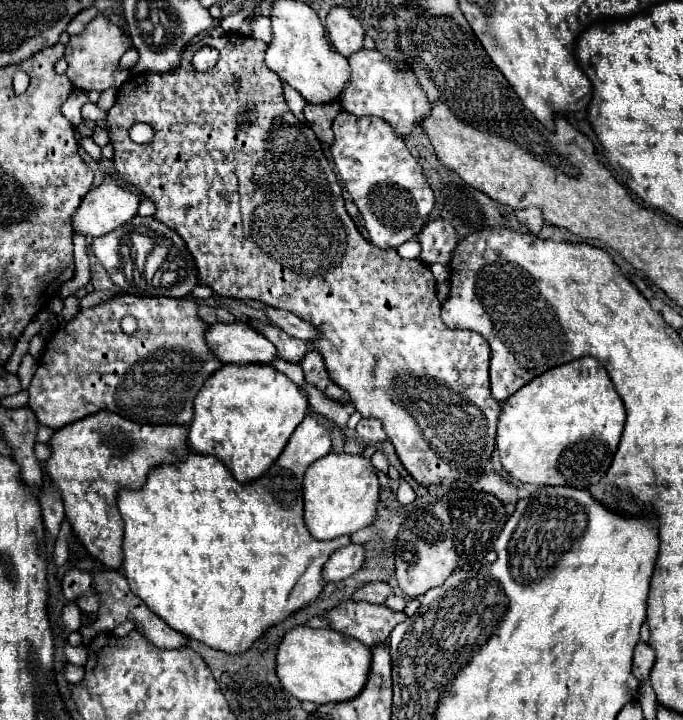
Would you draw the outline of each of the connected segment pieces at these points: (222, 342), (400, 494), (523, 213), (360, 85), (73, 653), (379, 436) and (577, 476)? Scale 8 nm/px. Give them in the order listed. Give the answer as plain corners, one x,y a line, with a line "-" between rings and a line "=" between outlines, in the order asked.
245,322
209,326
205,338
225,364
273,364
281,358
277,348
=
403,480
403,482
399,484
399,490
397,490
397,502
403,504
403,506
407,506
407,504
411,504
415,498
417,498
417,496
415,496
413,488
=
525,208
525,210
515,210
515,218
531,232
531,234
539,234
539,230
543,228
545,220
539,212
539,208
=
377,50
355,52
355,56
349,58
349,64
351,64
351,82
341,96
341,106
349,114
379,116
393,126
395,134
401,140
411,136
411,128
415,124
421,124
431,114
431,102
427,100
427,94
421,92
419,80
415,78
407,64
403,64
403,70
399,70
395,68
393,60
389,60
=
67,643
63,647
63,651
70,663
80,667
84,667
87,663
88,654
85,644
74,647
=
361,418
355,430
357,430
357,440
365,444
377,444
387,438
383,432
383,426
375,418
=
579,358
551,368
503,402
497,450
511,478
537,486
589,488
597,484
617,452
625,426
625,406
595,358

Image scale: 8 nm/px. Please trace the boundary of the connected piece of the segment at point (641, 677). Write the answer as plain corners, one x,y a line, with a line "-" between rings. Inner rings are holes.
639,642
635,648
635,658
633,658
633,674
639,682
645,682
651,674
651,668
655,664
655,652
649,644

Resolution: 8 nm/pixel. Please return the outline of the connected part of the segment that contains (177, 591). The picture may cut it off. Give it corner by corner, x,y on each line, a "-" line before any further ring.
307,416
299,426
297,430
293,432
293,436
289,438
283,454
277,458
277,462
273,464
273,468
261,476
259,480
255,482
249,482
249,484
241,484
237,482
231,472
223,466
221,460
217,460
215,456
201,456
201,454
189,454
183,462
179,464
167,464
167,466
159,466
159,468
153,468
149,472
149,478
145,482
145,486
141,490
123,490
119,492
119,512
123,516
123,522
125,522
125,538
123,538
123,554
125,554
125,562
123,562
123,572
125,572
125,578
127,582
131,584
131,590
145,600
145,604
157,614
161,616
173,630
189,636
189,638
195,638
207,646
211,646
213,650
221,650
221,652
229,652
229,654
243,654
247,652
247,648
251,648
255,644
255,640
259,640
271,626
283,622
285,618
289,618
291,614
295,614
297,610
301,610
303,606
307,606
309,602
315,602
323,588
325,588
325,580
321,576
321,570
325,566
325,562
329,560
329,556
341,548
341,546
347,546
351,542
349,536
339,536
339,538
333,538
333,540
327,540
327,542
321,542
321,540
315,540
307,526
305,526
305,520
303,520
303,476
305,476
305,470
319,458
327,456
333,448
333,440
331,440
331,430
327,426
323,426
319,420

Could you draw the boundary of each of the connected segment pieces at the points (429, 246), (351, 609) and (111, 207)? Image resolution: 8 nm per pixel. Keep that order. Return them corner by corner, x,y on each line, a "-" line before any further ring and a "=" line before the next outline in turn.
435,218
427,226
423,226
417,238
421,244
421,260
425,264
441,262
445,266
451,262
453,250
459,242
455,228
443,218
=
349,600
347,604
343,604
343,608
327,612
325,618
329,620
333,630
353,636
367,646
373,646
387,642
391,630
407,616
405,612
393,612
387,606
=
103,178
101,186
91,188
73,216
73,228
85,236
103,236
137,216
139,196
117,186
113,178

